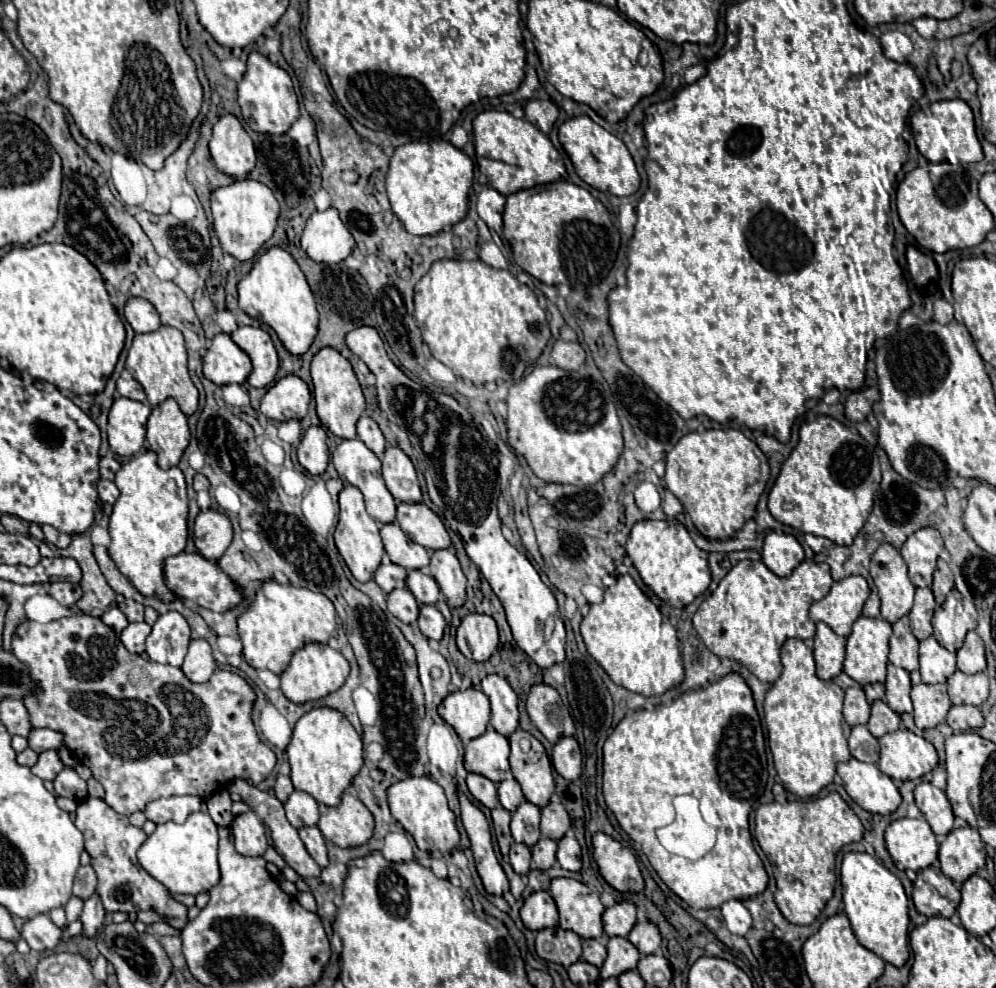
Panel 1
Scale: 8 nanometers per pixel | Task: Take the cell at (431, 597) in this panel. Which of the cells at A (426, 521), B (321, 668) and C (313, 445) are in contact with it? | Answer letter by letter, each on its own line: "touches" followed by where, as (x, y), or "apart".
A: apart
B: apart
C: apart

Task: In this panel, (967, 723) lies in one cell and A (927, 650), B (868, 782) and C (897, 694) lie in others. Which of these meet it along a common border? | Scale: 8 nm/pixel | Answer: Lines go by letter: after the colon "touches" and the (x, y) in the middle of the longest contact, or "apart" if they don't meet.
A: apart
B: apart
C: apart

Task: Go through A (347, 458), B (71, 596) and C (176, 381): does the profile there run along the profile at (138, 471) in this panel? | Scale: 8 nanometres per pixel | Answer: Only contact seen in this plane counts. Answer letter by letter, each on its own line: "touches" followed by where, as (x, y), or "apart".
A: apart
B: apart
C: apart

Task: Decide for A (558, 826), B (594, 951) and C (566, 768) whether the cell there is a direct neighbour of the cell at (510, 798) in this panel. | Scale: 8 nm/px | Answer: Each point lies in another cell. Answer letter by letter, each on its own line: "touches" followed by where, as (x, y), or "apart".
A: apart
B: apart
C: apart

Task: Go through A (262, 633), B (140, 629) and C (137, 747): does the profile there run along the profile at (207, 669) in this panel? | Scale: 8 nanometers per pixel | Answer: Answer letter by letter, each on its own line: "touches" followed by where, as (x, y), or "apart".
A: apart
B: apart
C: touches (194, 681)

